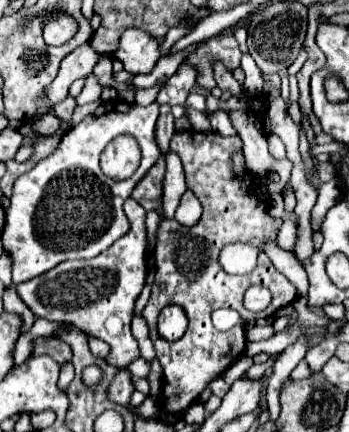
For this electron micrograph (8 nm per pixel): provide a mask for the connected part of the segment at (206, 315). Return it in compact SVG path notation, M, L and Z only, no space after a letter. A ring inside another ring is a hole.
M176 131L170 149L176 151L182 159L184 171L186 171L186 185L196 193L196 197L202 204L202 215L198 225L194 225L190 231L170 221L160 221L158 237L156 237L156 279L152 285L152 295L148 299L148 305L144 307L142 315L148 321L150 327L150 339L156 349L156 359L162 363L164 369L164 383L160 393L160 407L170 415L184 413L186 407L190 407L198 395L204 391L204 387L220 377L226 367L230 367L238 355L246 347L246 331L244 323L236 325L232 331L218 331L212 325L212 311L226 307L234 309L242 315L244 321L250 319L264 319L278 309L290 305L296 299L296 287L276 271L276 267L270 263L266 253L260 253L258 265L250 275L228 275L218 265L218 253L228 243L248 243L248 245L260 245L264 239L276 239L276 231L282 225L282 219L274 219L268 215L268 207L264 201L252 195L252 179L248 175L234 177L232 175L232 163L230 155L242 147L240 137L224 137L218 133L200 133L200 131ZM252 285L264 285L272 293L272 303L262 313L246 311L242 305L244 291ZM166 305L180 305L188 317L188 329L186 335L174 343L164 341L156 331L156 321L160 311Z

